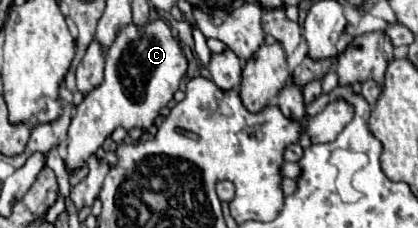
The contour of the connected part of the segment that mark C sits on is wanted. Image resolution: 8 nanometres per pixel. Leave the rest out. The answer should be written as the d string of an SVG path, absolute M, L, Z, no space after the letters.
M164 19L148 21L144 27L130 23L120 29L106 53L102 83L84 97L76 109L76 117L70 123L68 147L64 155L68 173L72 173L76 167L82 167L84 161L96 153L96 149L112 135L114 129L152 127L154 119L178 91L180 79L186 75L186 71L188 59Z

